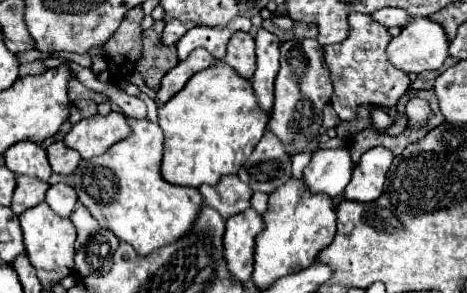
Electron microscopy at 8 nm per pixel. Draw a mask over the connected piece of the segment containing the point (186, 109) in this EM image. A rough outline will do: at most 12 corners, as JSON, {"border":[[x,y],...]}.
{"border":[[255,39],[159,107],[165,181],[237,173],[269,115],[249,81]]}

